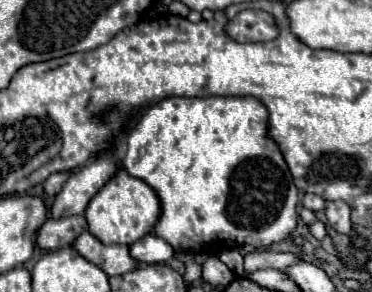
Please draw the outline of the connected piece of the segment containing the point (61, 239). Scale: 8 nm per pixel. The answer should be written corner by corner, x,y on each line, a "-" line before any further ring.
72,215
64,219
46,219
38,233
38,247
40,249
60,249
72,245
80,233
86,231
86,217

